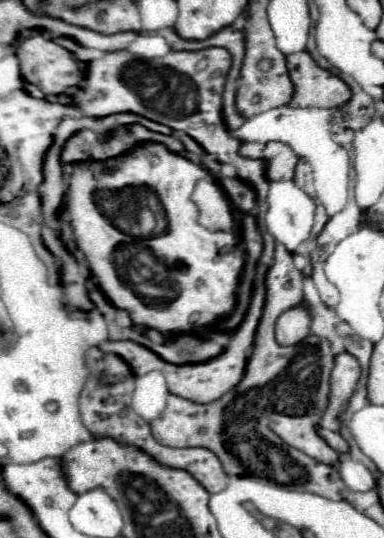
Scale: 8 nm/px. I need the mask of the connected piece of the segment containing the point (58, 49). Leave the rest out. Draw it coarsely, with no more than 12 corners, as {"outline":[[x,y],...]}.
{"outline":[[42,34],[16,44],[22,76],[44,96],[80,86],[78,62]]}

